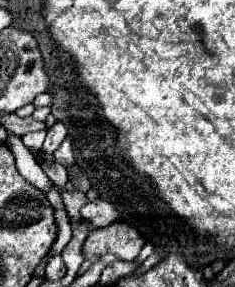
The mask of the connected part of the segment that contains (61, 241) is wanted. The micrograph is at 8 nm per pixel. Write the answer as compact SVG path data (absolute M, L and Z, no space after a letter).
M55 210L55 222L57 222L57 228L59 228L59 236L57 236L55 246L51 248L51 252L48 252L43 258L48 261L51 259L51 256L61 254L61 250L65 248L65 244L67 244L69 238L71 238L71 222L69 222L67 212L63 212L63 210Z

